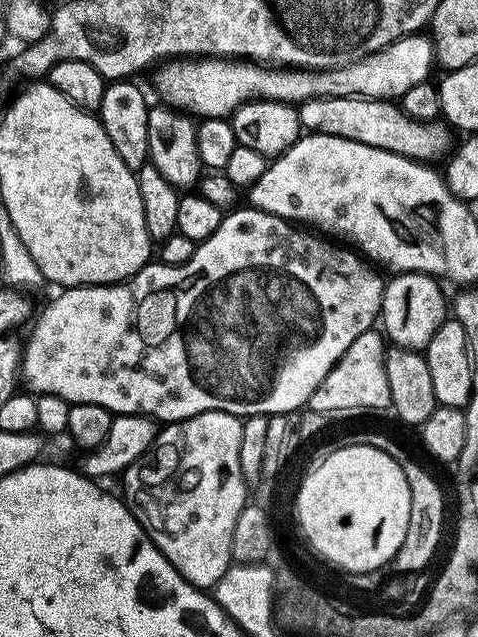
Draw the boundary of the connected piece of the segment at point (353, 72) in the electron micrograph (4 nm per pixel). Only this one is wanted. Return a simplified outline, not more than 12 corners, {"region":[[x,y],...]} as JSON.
{"region":[[404,35],[326,71],[185,57],[157,71],[162,104],[210,119],[254,99],[397,101],[435,67]]}

